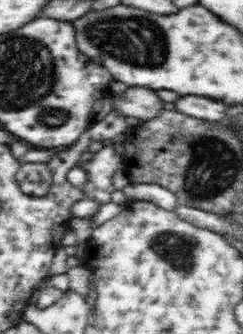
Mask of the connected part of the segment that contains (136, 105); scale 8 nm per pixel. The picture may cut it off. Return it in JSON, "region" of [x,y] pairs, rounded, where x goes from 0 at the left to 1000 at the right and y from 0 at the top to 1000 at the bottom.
{"region":[[[531,260],[465,287],[465,326],[514,350],[564,350],[568,362],[617,362],[667,329],[675,305],[634,266]]]}

